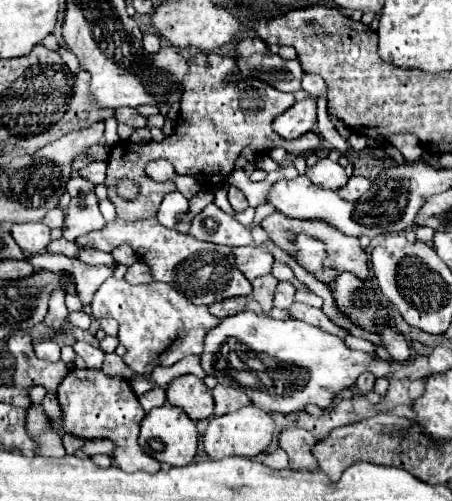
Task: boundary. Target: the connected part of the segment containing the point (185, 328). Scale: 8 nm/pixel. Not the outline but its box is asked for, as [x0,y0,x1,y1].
[90,278,220,374]

